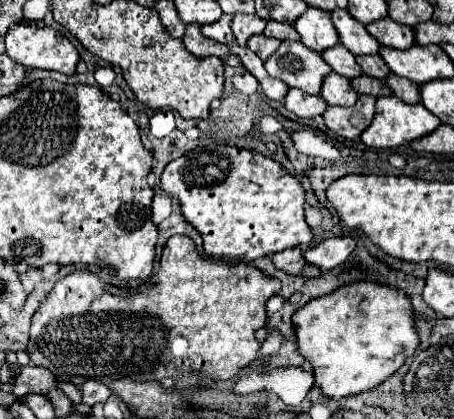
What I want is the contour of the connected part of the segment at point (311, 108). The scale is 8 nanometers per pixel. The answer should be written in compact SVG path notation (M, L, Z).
M290 88L284 104L286 104L286 110L296 114L298 118L314 118L314 116L324 114L324 110L328 108L322 96L310 96L296 88Z

